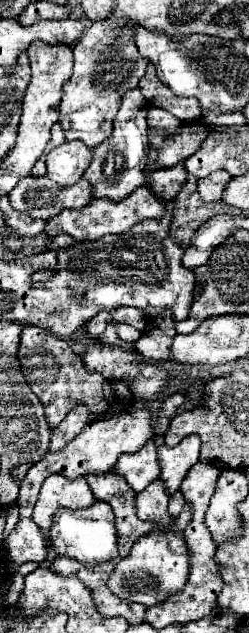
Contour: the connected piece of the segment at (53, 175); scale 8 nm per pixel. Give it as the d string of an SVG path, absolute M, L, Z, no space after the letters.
M65 141L47 155L47 177L69 187L77 183L91 163L91 149L81 141Z

